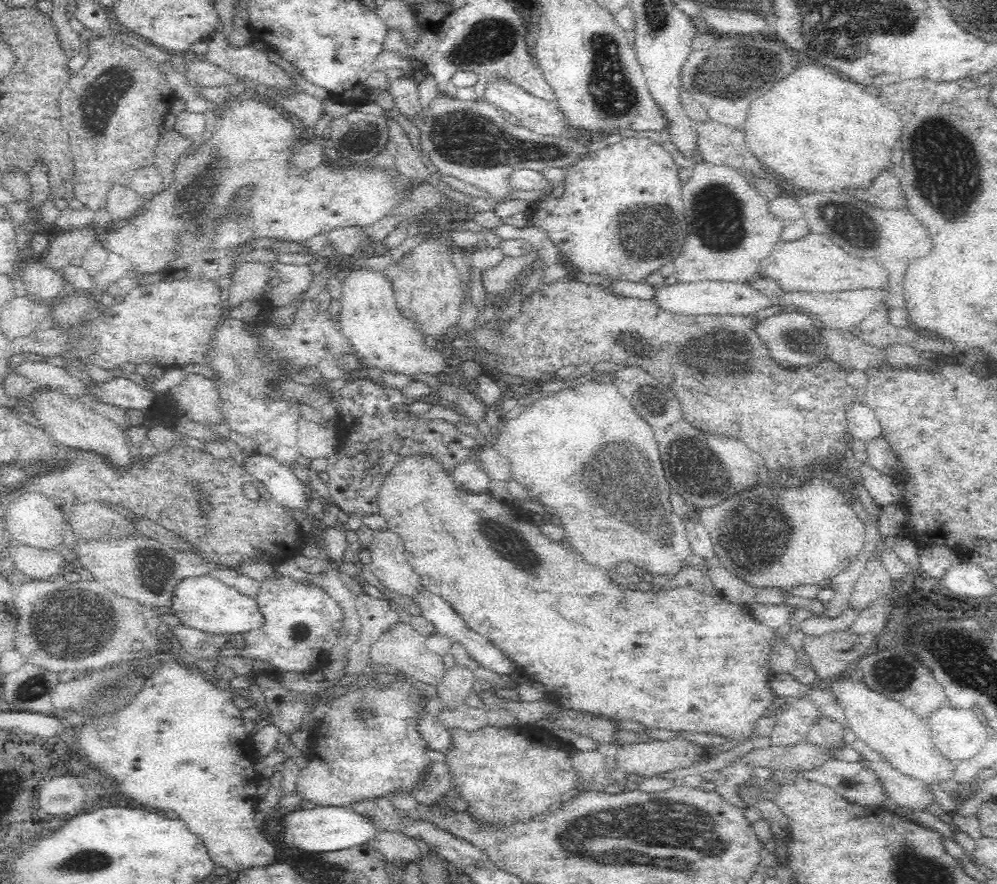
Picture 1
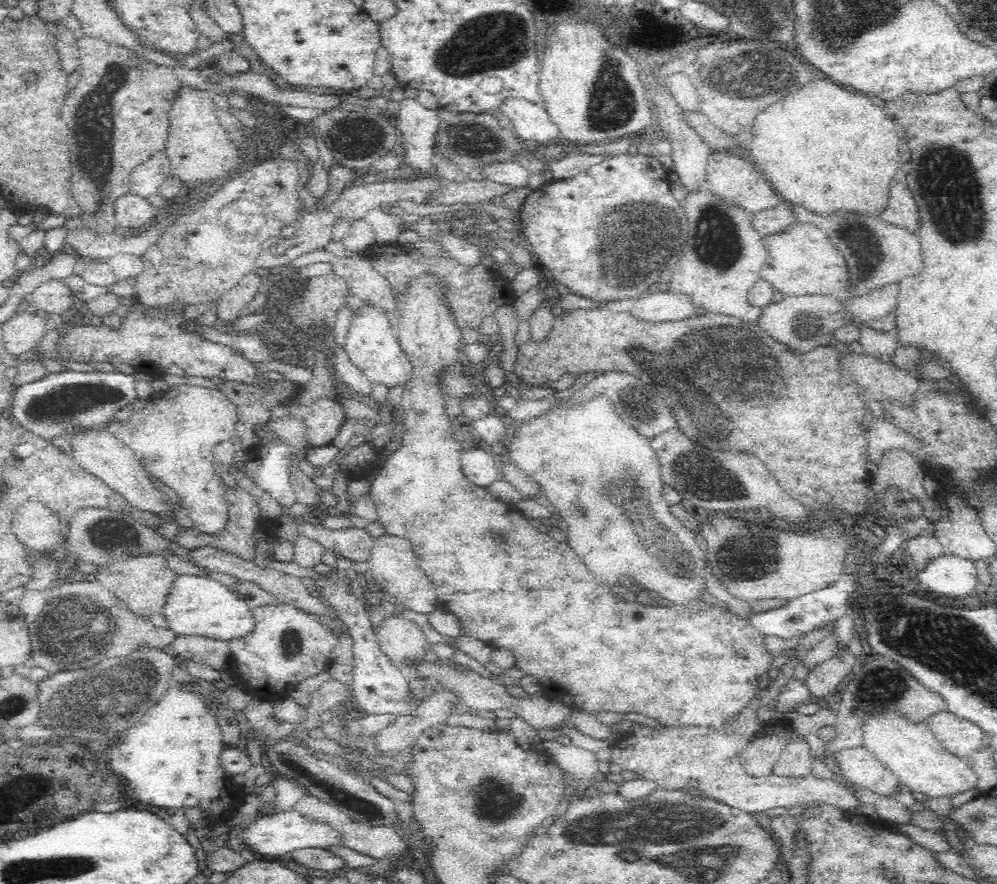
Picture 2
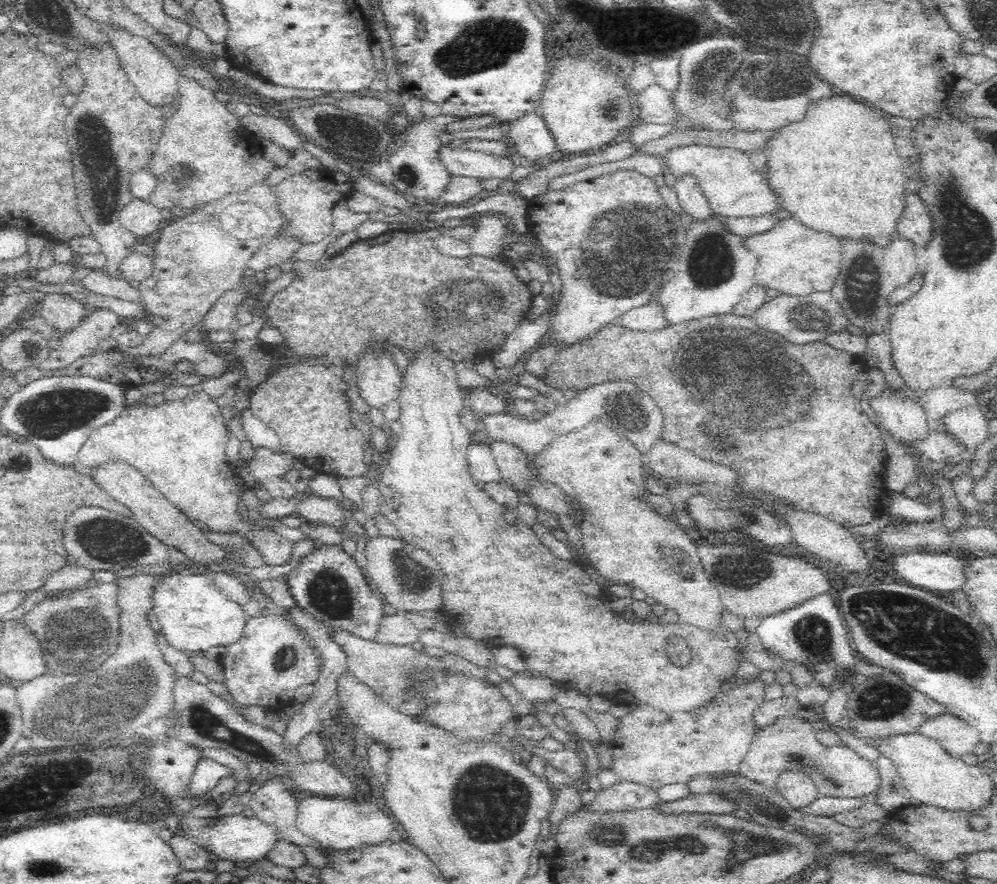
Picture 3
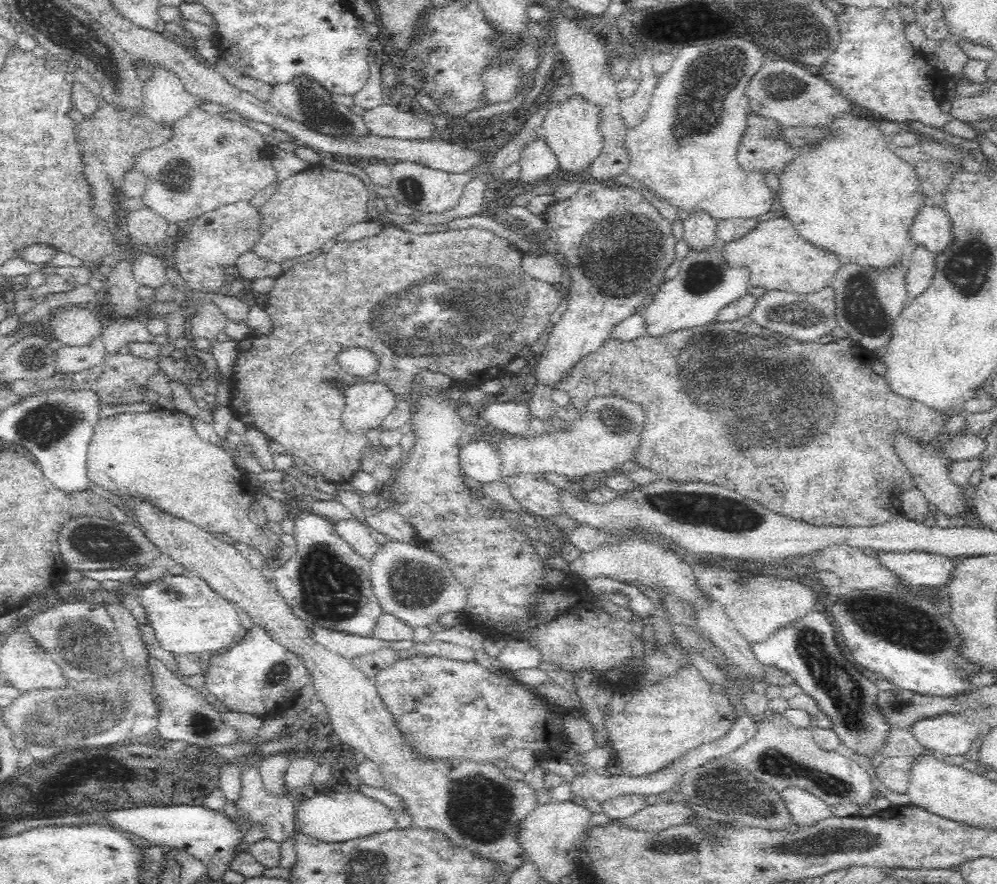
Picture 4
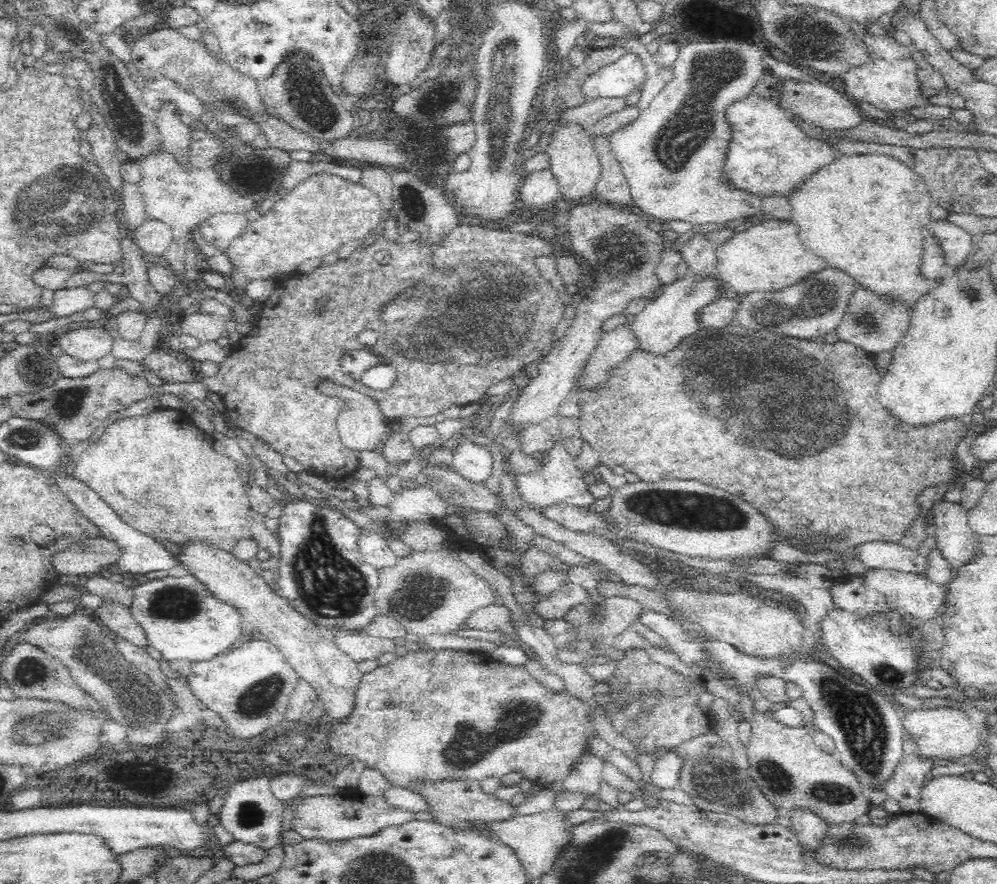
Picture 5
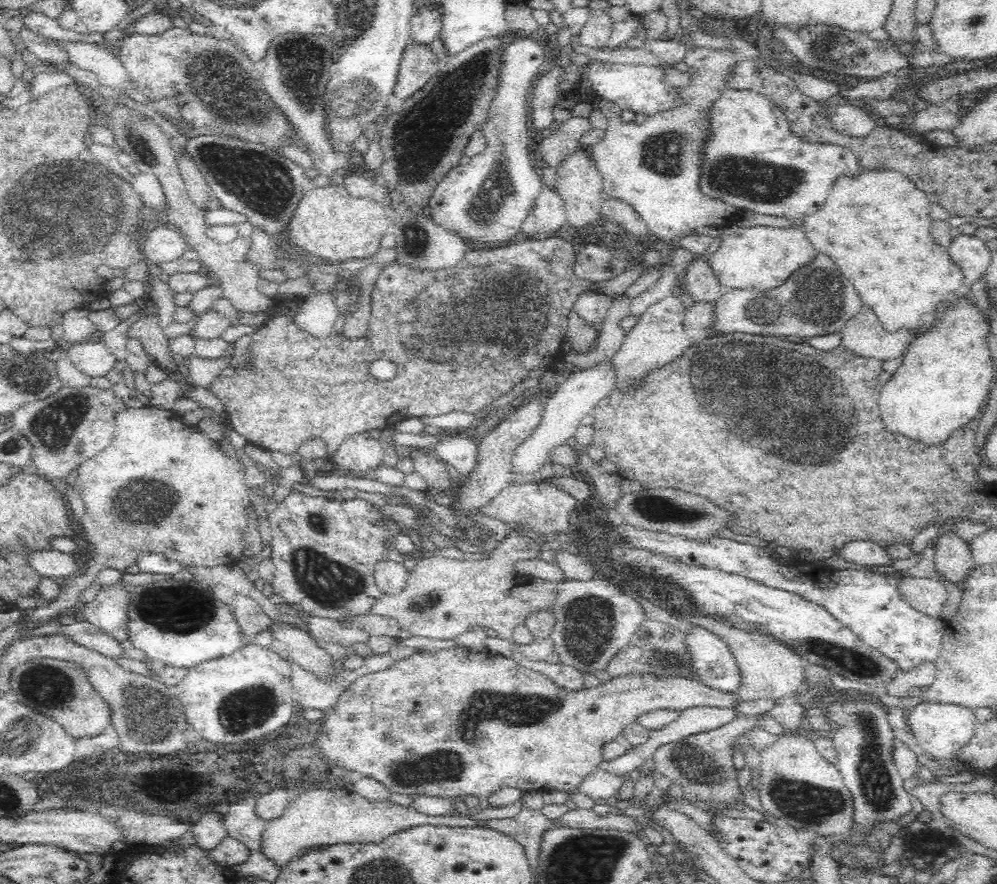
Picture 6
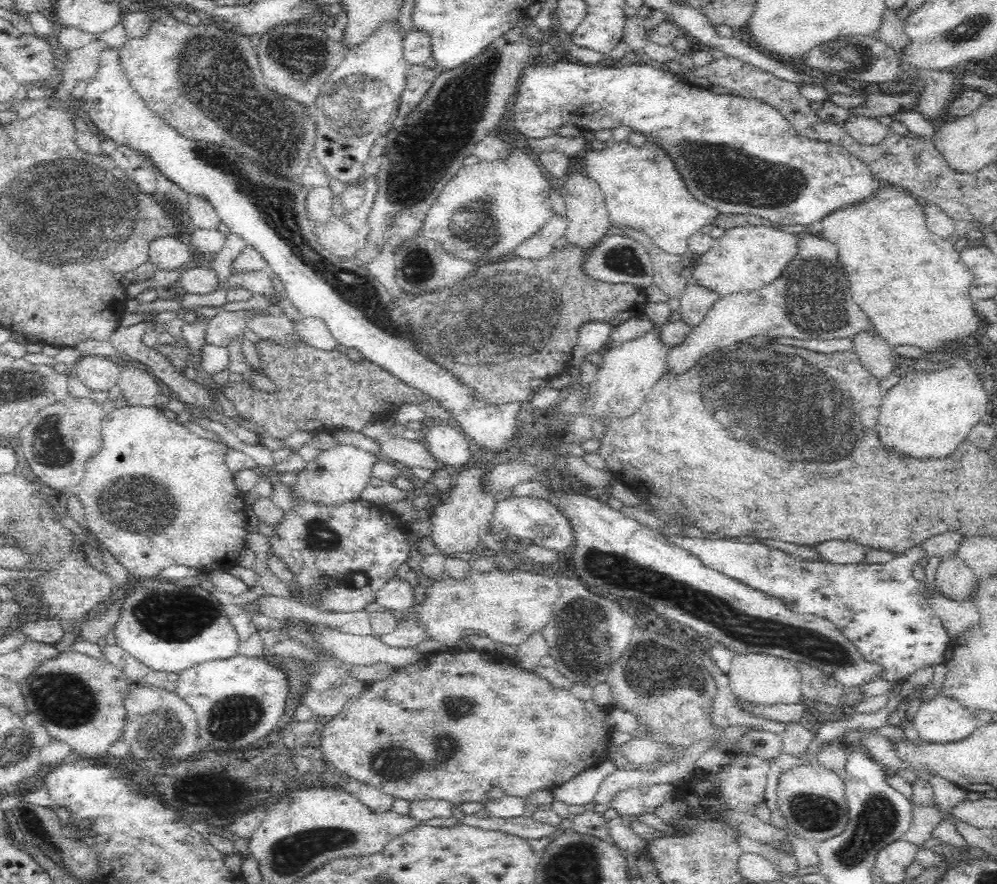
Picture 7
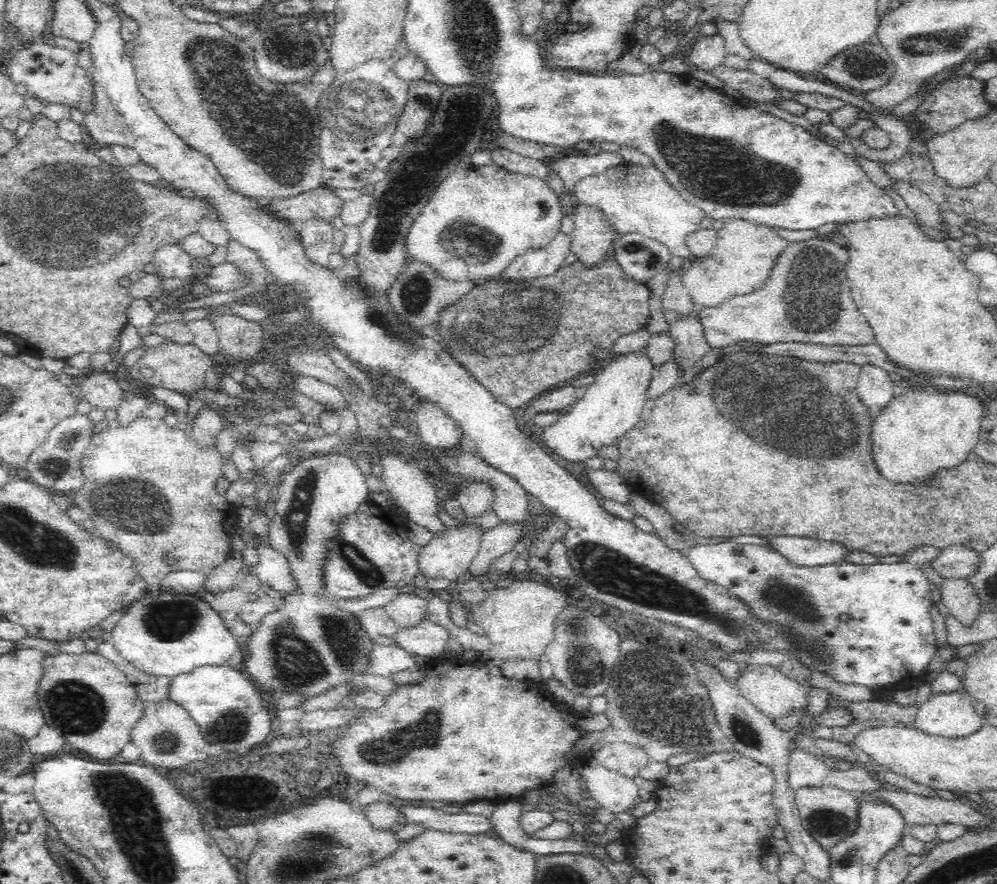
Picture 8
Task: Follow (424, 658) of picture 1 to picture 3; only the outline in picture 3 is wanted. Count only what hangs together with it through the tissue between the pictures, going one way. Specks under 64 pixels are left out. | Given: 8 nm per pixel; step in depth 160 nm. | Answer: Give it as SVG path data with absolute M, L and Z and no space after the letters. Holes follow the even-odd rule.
M387 611L380 619L375 643L392 646L410 646L420 641L420 630L406 613Z

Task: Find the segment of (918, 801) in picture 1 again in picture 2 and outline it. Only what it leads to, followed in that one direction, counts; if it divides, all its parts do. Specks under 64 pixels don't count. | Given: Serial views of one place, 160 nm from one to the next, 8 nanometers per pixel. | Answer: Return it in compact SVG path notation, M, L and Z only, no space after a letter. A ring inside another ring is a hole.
M861 745L841 751L833 755L832 759L838 763L840 775L852 780L859 788L886 797L894 797L903 787L908 788L896 774L884 767L883 762L876 760Z

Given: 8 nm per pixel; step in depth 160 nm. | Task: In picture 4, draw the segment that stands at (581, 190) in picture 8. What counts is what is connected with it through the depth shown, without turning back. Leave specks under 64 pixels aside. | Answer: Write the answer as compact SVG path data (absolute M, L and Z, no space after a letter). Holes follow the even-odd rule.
M742 38L724 44L684 46L670 71L658 82L646 118L626 134L630 158L625 178L634 181L639 190L650 190L687 213L702 207L717 220L764 218L775 204L774 194L764 181L765 174L760 169L742 169L736 156L747 128L743 94L748 81L754 78L766 58L755 44Z

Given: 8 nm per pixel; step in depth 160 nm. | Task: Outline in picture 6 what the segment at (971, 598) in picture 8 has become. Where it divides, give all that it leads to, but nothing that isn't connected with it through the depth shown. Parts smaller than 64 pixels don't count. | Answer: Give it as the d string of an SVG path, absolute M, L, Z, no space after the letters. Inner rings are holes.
M954 529L937 536L935 570L952 584L959 585L970 569L976 566L970 542L962 539Z

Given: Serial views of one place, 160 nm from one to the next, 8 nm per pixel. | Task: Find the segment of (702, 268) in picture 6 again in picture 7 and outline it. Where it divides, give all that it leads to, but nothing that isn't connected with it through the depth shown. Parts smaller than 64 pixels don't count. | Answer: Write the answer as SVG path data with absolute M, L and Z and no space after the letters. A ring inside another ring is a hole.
M689 278L680 298L680 318L685 322L690 322L693 327L698 326L704 320L706 313L720 298L720 294L706 286L696 284Z

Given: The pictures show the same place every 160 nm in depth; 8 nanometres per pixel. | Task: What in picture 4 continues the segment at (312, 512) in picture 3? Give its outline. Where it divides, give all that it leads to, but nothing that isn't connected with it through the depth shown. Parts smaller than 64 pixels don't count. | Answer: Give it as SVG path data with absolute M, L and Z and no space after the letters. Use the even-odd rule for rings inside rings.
M354 518L332 521L334 530L341 536L360 557L366 561L372 559L380 544L369 532L366 525Z

